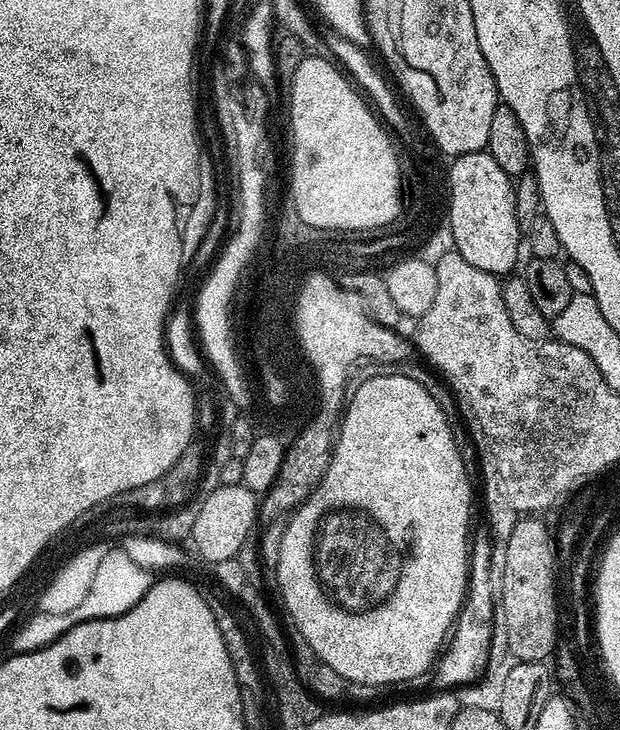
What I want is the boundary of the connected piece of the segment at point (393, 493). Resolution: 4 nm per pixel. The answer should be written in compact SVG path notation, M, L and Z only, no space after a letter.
M377 374L361 379L361 381L361 384L359 382L355 385L355 392L344 409L343 419L340 421L340 434L336 440L336 448L333 450L332 461L329 462L329 468L326 470L325 476L318 482L317 488L305 500L301 500L295 511L288 516L288 525L282 537L281 550L278 553L278 564L274 569L274 575L276 575L276 584L280 587L280 596L284 599L284 608L292 615L293 625L291 627L300 632L302 638L306 638L310 650L314 650L314 654L318 654L318 658L322 658L322 662L326 662L326 666L330 666L330 670L338 670L338 674L342 674L342 678L353 680L354 682L362 682L366 686L372 686L372 684L400 684L403 680L418 679L427 668L429 671L435 665L452 631L452 626L456 622L460 607L464 604L464 593L468 591L468 558L470 555L468 523L472 520L472 494L474 494L474 488L467 481L462 459L458 456L458 446L455 445L454 434L452 433L453 425L446 422L445 415L442 414L437 403L430 398L422 385L404 376L386 378L384 375Z

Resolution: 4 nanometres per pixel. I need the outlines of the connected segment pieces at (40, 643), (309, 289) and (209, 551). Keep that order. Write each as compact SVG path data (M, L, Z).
M109 550L106 558L99 563L98 570L95 571L94 582L91 583L86 598L70 613L46 614L37 611L21 626L20 633L13 638L11 651L16 654L37 652L47 644L53 644L59 636L66 634L75 624L81 624L87 620L108 620L111 616L121 616L123 612L129 612L152 589L153 583L153 573L134 562L129 554L121 550Z
M323 272L316 276L309 274L303 278L300 288L300 309L296 312L296 331L294 336L298 341L299 351L305 361L314 369L315 377L320 384L338 381L347 383L353 379L354 373L363 374L367 367L377 368L378 362L356 362L353 368L350 362L360 354L376 354L382 356L382 325L374 322L366 314L362 298L357 292L346 290L329 273Z
M221 484L219 488L211 489L208 497L198 504L198 518L194 518L194 526L190 533L190 541L196 547L196 552L204 560L209 560L209 565L215 566L226 559L234 559L245 548L246 538L253 535L252 527L258 524L258 496L243 484L238 486L226 486Z

